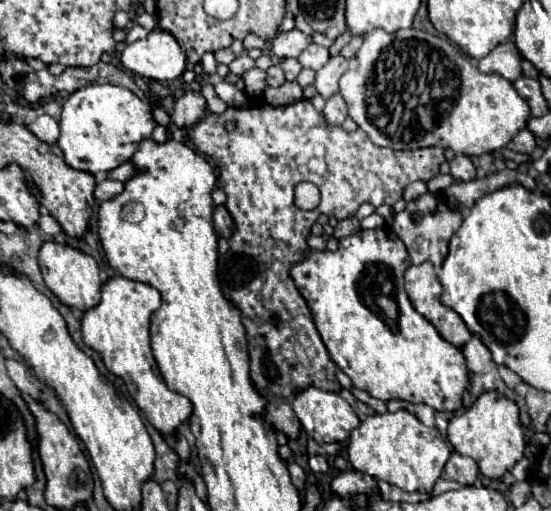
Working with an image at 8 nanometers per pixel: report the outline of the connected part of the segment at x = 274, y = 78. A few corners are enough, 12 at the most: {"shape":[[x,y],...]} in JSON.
{"shape":[[279,66],[267,70],[267,84],[279,88],[285,82]]}

